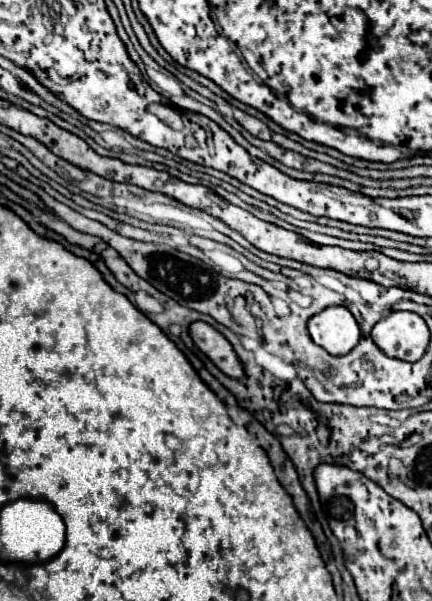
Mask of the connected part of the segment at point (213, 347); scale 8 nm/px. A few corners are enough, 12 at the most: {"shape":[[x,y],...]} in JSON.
{"shape":[[192,322],[190,336],[226,376],[244,378],[236,352],[218,330]]}

